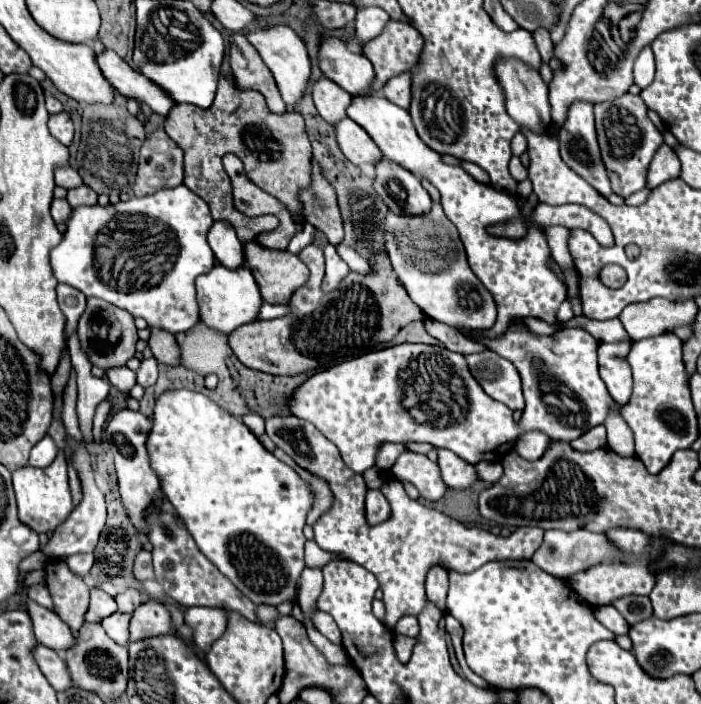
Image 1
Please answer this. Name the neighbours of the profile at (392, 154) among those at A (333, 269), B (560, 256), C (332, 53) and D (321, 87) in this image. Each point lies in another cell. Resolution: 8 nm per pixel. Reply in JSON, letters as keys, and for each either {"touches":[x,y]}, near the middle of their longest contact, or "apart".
{"A":"apart","B":{"touches":[546,236]},"C":{"touches":[362,93]},"D":{"touches":[347,106]}}

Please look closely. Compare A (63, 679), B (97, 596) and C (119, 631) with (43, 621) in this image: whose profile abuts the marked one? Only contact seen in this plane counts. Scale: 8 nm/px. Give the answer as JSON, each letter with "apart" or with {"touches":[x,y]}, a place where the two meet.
{"A":{"touches":[49,647]},"B":"apart","C":"apart"}

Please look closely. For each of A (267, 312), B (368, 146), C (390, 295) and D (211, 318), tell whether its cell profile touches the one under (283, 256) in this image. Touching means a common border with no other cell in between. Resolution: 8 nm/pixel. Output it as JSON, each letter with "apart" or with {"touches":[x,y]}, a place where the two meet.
{"A":{"touches":[274,304]},"B":"apart","C":{"touches":[299,287]},"D":{"touches":[255,281]}}

